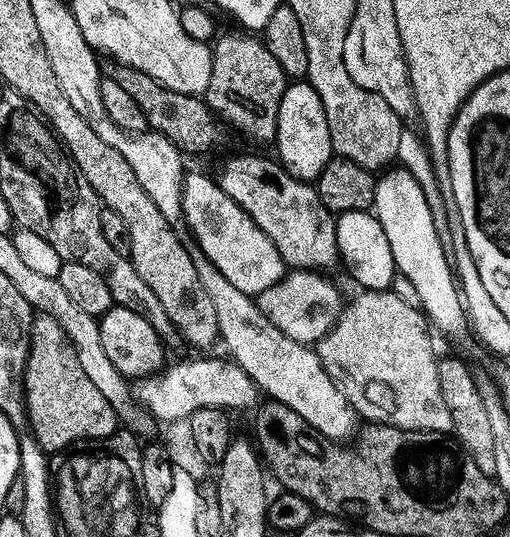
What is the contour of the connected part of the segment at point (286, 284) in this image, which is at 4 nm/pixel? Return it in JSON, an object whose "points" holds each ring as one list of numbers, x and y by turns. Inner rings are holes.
{"points":[[296,269,279,278,273,287,261,291,257,295,259,309,277,327,277,331,285,331,289,339,297,339,297,343,314,346,339,321,339,314,345,308,345,297,330,281,330,276,319,271]]}

